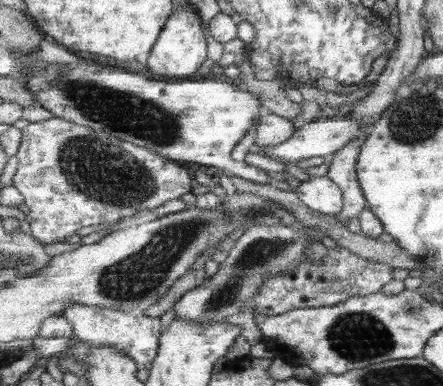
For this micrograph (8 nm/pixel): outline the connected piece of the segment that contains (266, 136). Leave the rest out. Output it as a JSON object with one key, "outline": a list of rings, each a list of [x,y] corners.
{"outline":[[[267,112],[259,119],[254,142],[260,148],[281,144],[295,134],[295,124],[288,118]]]}

